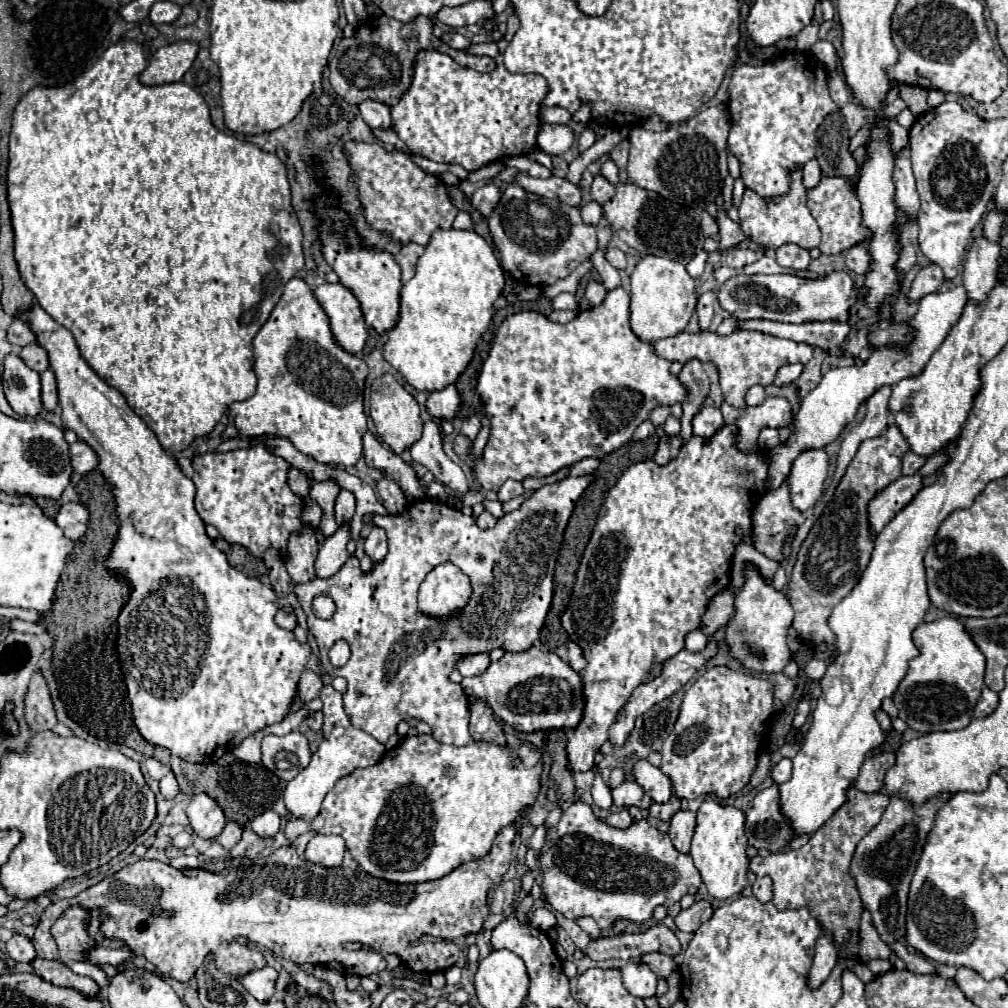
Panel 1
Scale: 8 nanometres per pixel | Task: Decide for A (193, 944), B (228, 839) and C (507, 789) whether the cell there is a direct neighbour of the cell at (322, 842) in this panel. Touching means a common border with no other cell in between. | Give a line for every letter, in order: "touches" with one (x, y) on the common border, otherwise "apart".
A: touches (319, 863)
B: apart
C: touches (337, 835)

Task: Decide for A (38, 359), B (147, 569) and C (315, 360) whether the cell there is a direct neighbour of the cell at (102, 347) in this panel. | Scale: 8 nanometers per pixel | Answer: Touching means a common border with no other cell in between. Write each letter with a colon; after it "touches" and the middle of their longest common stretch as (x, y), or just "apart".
A: apart
B: touches (103, 379)
C: touches (252, 347)

